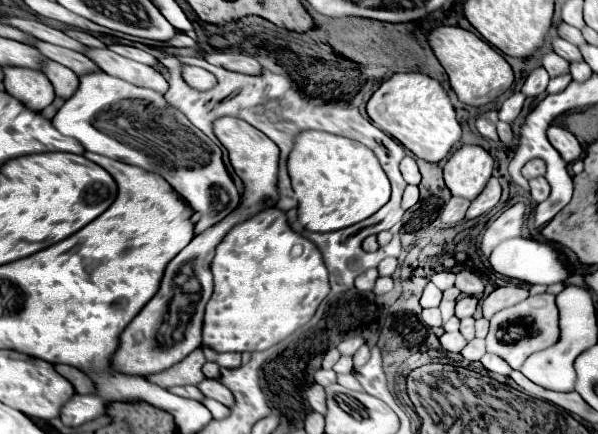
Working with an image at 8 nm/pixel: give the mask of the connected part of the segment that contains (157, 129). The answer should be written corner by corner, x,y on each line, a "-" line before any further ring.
103,71
87,73
79,77
77,91
57,111
53,125
61,135
75,137
87,151
161,173
201,215
195,223
195,235
217,225
239,205
239,193
221,159
221,149
201,135
181,111
165,103
157,91
141,89

